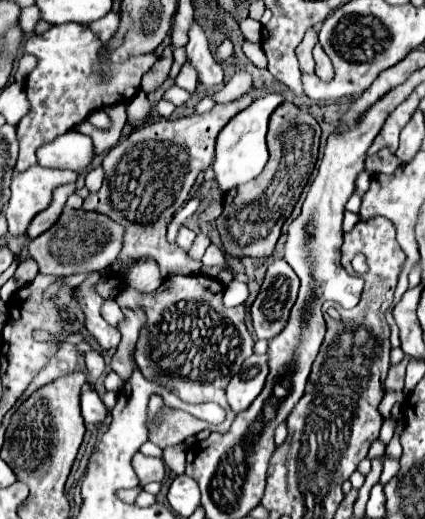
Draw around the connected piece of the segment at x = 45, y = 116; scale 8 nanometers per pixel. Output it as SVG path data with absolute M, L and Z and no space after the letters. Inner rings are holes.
M79 23L53 25L43 35L33 35L31 39L27 39L23 51L37 57L37 67L27 75L25 81L25 93L31 101L31 111L17 123L17 171L25 171L27 167L35 165L35 149L41 143L49 143L57 135L71 131L75 125L85 121L91 111L129 101L139 91L141 77L153 67L159 57L157 53L151 53L119 65L111 65L97 59L99 49L101 41L91 33L87 25Z

